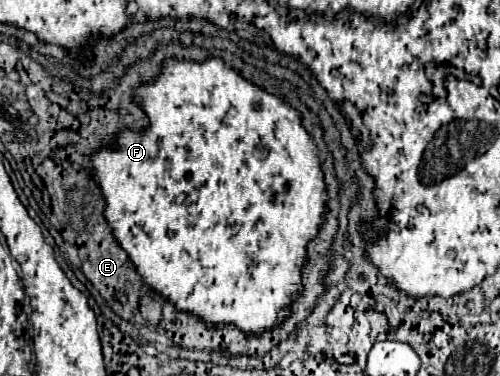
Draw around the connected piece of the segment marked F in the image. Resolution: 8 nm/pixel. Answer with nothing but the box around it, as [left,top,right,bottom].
[90,56,328,336]

